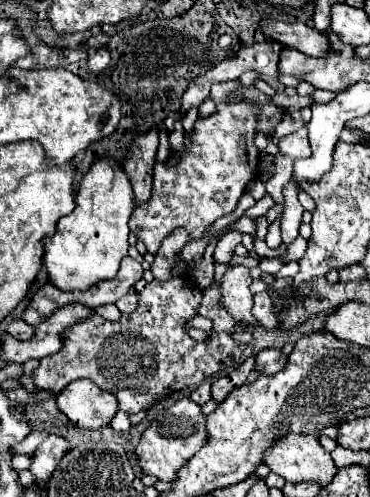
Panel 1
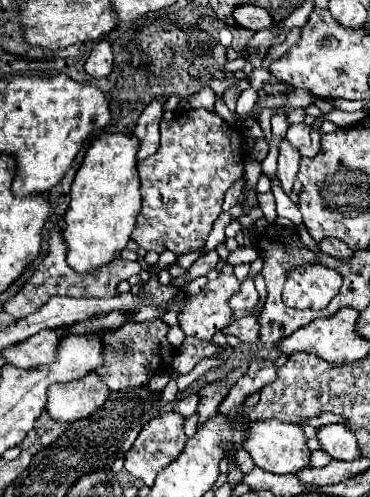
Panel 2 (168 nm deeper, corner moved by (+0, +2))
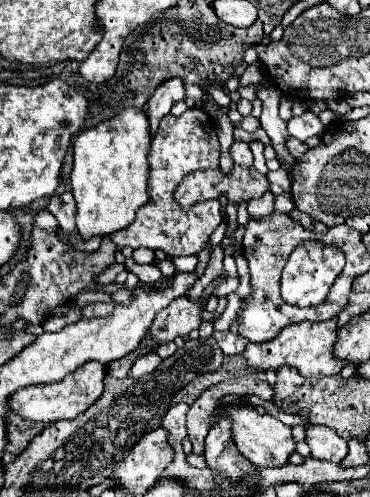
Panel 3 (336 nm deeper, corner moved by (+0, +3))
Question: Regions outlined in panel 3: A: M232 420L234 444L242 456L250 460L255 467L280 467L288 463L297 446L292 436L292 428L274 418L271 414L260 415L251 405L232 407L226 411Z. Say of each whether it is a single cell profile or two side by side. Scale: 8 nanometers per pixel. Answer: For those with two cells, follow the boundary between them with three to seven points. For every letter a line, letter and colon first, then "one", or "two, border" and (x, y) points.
A: one

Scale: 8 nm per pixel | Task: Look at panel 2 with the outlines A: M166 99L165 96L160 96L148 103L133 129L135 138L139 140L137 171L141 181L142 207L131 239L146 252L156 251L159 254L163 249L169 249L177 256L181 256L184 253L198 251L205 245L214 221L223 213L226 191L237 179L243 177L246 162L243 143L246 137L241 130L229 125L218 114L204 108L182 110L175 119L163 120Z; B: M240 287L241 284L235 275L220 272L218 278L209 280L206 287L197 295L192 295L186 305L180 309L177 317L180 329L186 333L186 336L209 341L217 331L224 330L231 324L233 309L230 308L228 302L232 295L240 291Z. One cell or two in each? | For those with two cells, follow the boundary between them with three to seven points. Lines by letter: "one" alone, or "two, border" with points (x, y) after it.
A: two, border (162, 119), (158, 126), (158, 148), (145, 159), (137, 161)
B: one

